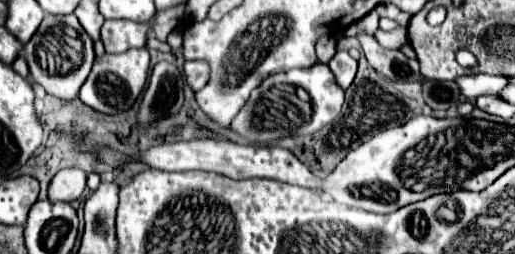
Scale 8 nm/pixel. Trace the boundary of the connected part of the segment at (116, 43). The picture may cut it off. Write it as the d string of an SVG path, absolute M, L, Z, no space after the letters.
M105 20L105 24L101 26L105 52L117 54L129 48L143 48L147 40L147 30L147 24L139 24L133 20Z

